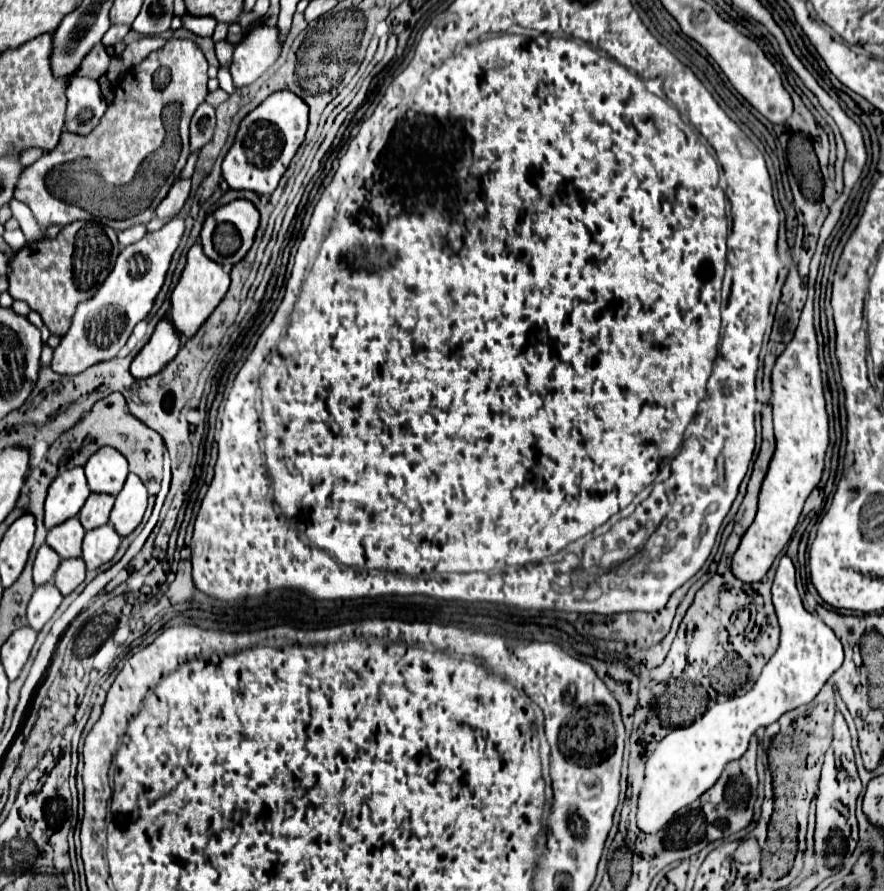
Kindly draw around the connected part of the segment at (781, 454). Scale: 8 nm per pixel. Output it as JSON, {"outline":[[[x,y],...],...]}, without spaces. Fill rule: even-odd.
{"outline":[[[835,203],[823,223],[817,251],[811,259],[809,271],[809,297],[801,311],[799,325],[795,329],[793,339],[787,343],[785,351],[777,357],[773,371],[771,371],[771,405],[773,405],[773,423],[775,423],[775,453],[769,465],[769,471],[763,479],[761,493],[759,493],[759,509],[755,521],[747,529],[741,539],[739,549],[733,555],[731,571],[743,583],[761,581],[767,571],[771,569],[775,557],[781,549],[789,543],[793,529],[799,521],[801,509],[809,493],[817,487],[823,473],[823,459],[825,449],[829,443],[827,435],[827,411],[825,411],[825,397],[821,385],[821,369],[817,357],[817,339],[813,327],[813,285],[819,269],[819,259],[823,253],[823,243],[831,235],[835,223],[841,215],[841,203]]]}

